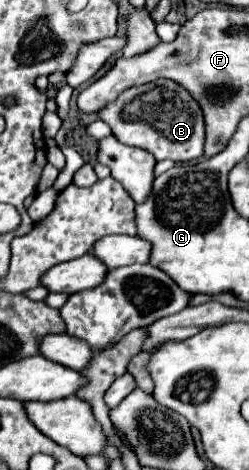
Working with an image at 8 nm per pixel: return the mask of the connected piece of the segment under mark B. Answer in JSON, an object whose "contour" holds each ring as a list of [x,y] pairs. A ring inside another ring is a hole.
{"contour":[[[155,80],[143,86],[129,88],[119,94],[115,102],[109,102],[105,108],[93,114],[79,112],[79,122],[83,126],[103,120],[113,136],[121,140],[123,144],[143,148],[151,152],[157,160],[173,160],[173,162],[187,162],[203,156],[203,140],[205,140],[205,128],[203,128],[203,114],[197,102],[189,96],[187,90],[179,88],[173,80]]]}

